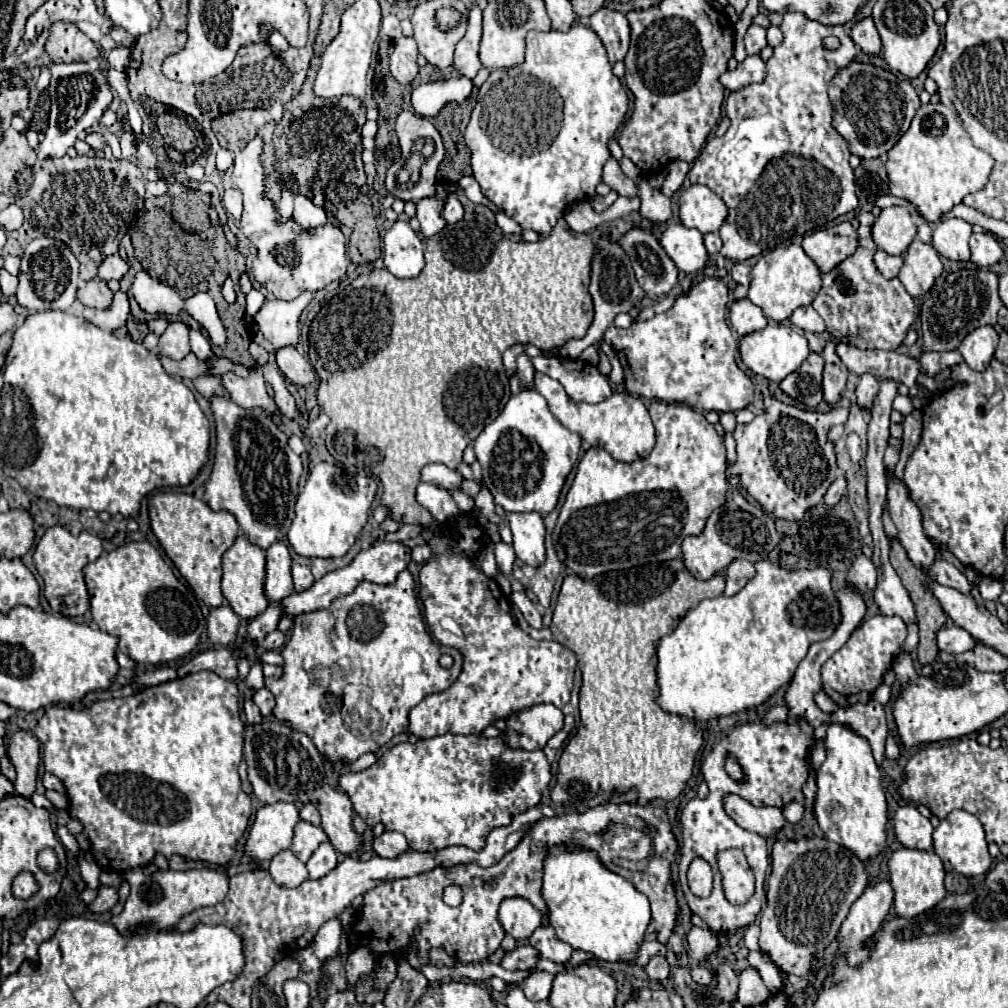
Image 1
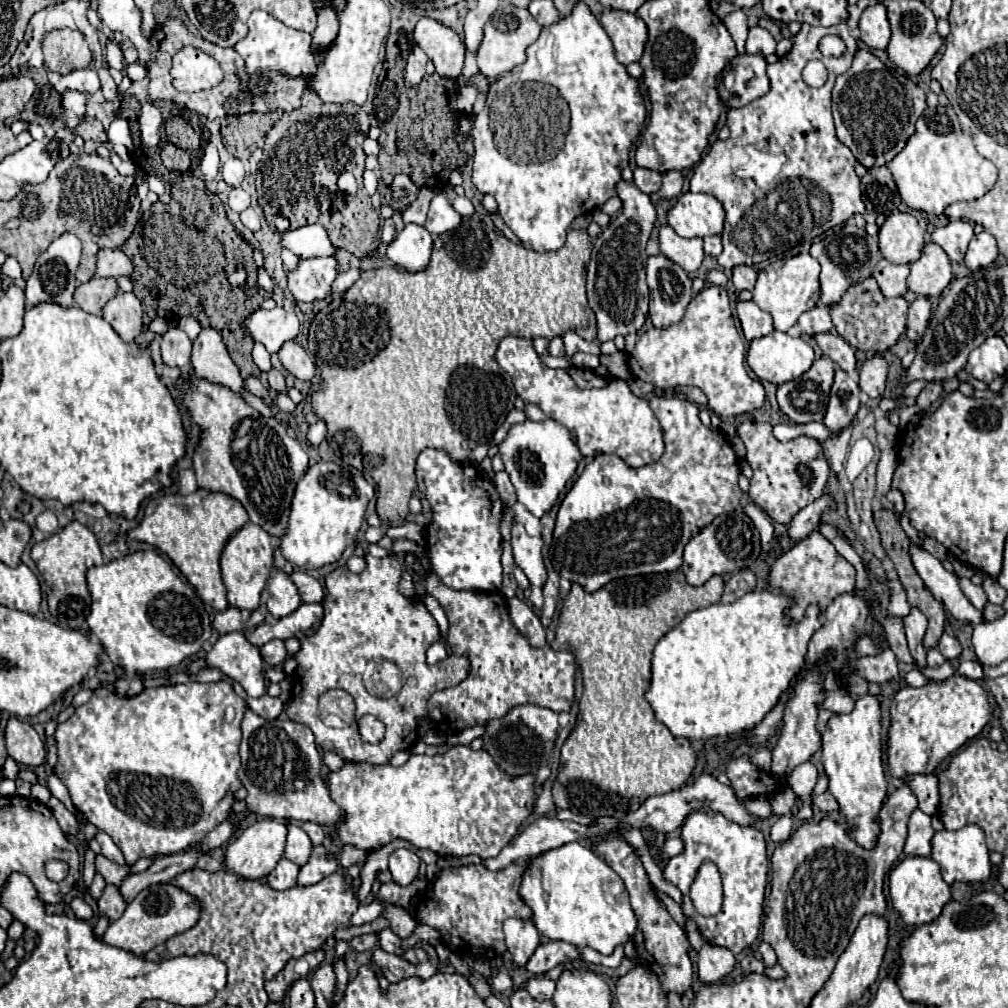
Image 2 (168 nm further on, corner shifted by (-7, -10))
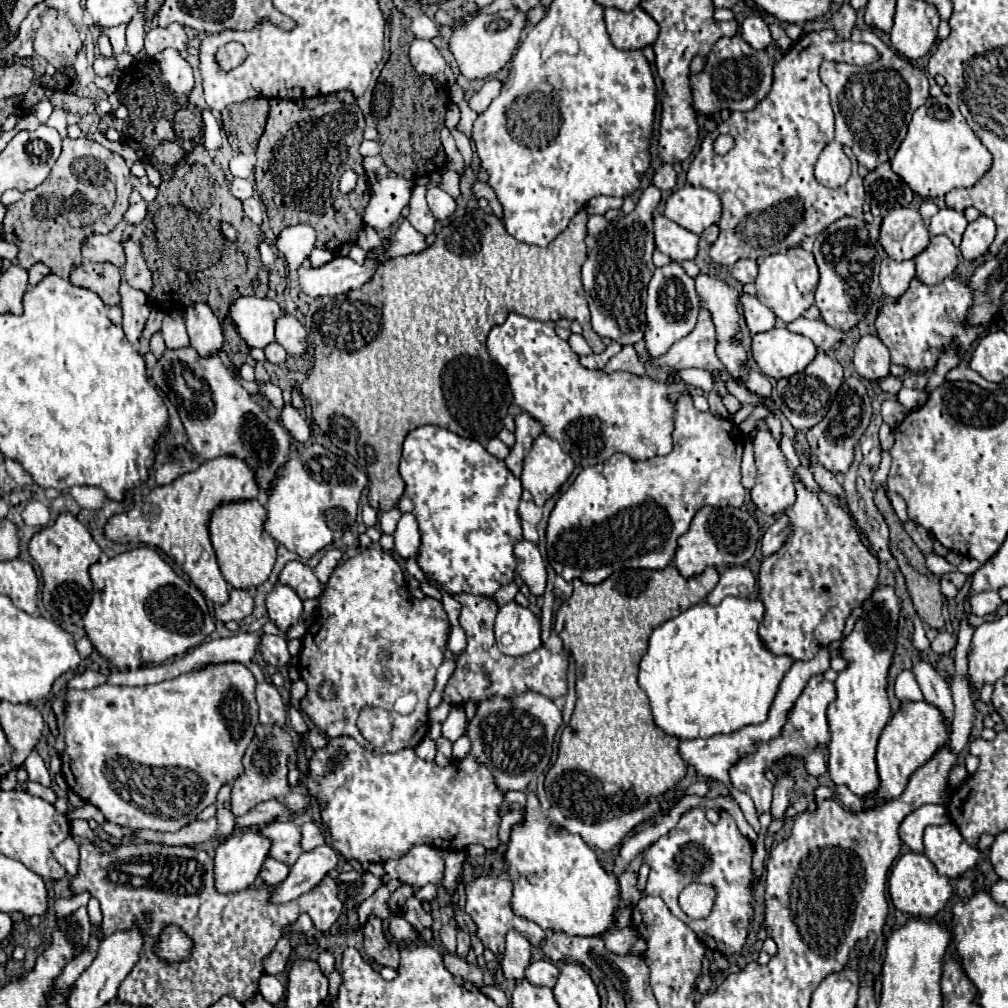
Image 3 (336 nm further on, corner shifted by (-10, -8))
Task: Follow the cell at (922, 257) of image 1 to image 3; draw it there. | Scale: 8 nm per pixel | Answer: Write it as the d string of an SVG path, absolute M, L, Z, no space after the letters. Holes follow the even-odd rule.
M934 236L928 248L920 252L918 258L914 258L914 262L916 260L916 278L926 286L938 284L952 276L958 264L956 248L946 236Z

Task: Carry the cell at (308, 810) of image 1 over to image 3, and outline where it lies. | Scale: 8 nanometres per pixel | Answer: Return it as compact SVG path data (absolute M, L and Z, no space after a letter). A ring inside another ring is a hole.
M316 822L302 824L302 850L312 850L316 846L324 844L324 832Z

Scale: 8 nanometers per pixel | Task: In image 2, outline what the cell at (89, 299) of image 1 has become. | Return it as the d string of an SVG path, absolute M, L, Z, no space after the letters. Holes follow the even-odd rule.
M93 276L89 282L79 284L75 288L75 304L81 306L85 312L89 314L101 314L103 306L109 302L109 298L113 298L113 294L117 294L119 286L115 278L101 278L101 276Z

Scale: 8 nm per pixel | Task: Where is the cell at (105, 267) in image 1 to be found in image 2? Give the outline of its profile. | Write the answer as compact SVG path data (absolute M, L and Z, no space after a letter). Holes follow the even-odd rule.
M101 248L97 252L97 270L95 274L97 276L113 276L113 278L119 278L119 276L129 276L133 270L133 264L131 260L123 254L121 248Z

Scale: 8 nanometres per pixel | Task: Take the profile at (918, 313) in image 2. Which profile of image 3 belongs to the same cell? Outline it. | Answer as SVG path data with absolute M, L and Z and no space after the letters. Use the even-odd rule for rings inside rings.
M916 278L896 304L884 304L876 316L878 338L888 346L894 364L906 366L910 372L928 372L934 368L940 350L950 342L960 342L960 352L966 352L984 328L964 328L960 322L972 304L972 292L966 282L946 278L936 286L924 286Z

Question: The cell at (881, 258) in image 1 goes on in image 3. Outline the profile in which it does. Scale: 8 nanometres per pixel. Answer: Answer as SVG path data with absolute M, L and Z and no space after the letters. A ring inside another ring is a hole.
M892 258L882 260L879 283L888 298L892 300L900 298L908 290L908 284L914 280L914 276L916 276L914 260L906 260L906 262L896 262Z

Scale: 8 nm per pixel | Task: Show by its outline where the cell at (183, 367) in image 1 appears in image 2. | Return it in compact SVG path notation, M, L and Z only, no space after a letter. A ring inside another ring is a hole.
M203 328L201 334L193 340L191 366L195 368L195 374L199 378L205 378L209 382L221 382L223 386L229 386L231 390L237 390L241 394L243 378L217 330Z

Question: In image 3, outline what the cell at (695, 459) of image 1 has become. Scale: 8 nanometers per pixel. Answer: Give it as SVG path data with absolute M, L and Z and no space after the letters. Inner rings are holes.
M690 394L674 400L674 448L668 456L636 462L626 454L614 454L610 460L584 468L572 486L556 502L548 520L548 562L566 582L574 578L586 584L600 584L620 568L666 568L676 554L676 542L688 532L692 518L704 506L736 506L744 504L746 490L740 482L742 442L736 438L732 420L722 420L710 412L700 412L692 404Z

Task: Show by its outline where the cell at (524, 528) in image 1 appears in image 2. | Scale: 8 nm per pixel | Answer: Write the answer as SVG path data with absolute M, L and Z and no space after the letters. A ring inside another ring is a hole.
M513 524L511 528L511 546L513 546L513 558L515 564L525 572L529 578L531 586L543 586L547 580L547 572L543 566L543 540L541 538L531 538L523 524Z

